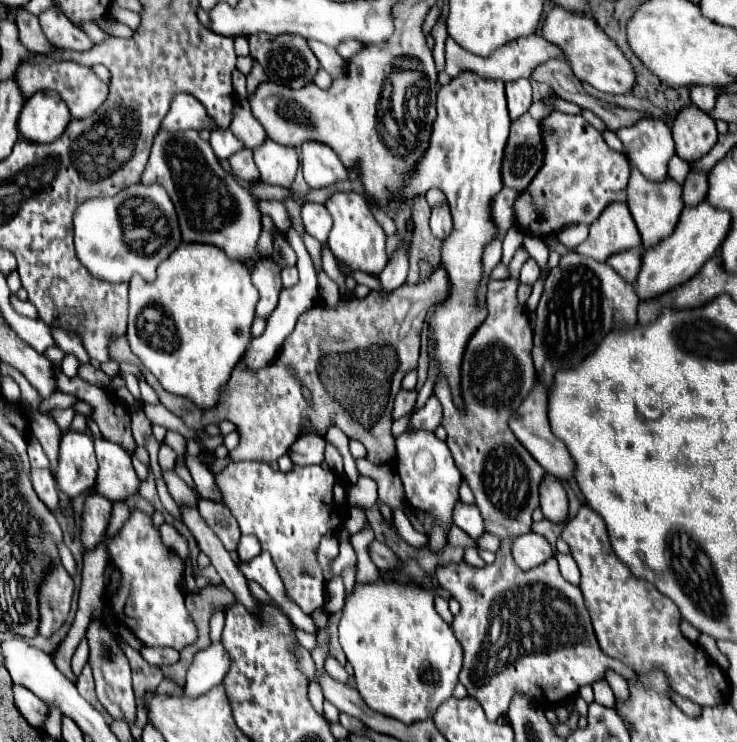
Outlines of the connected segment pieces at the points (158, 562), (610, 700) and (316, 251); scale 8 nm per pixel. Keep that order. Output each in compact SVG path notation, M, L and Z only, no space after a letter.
M138 510L132 512L122 530L108 542L108 552L110 562L122 574L120 588L112 594L116 618L126 624L144 646L170 646L182 650L192 644L196 640L196 626L184 606L184 594L178 588L184 562L162 544L150 516Z
M606 680L594 682L592 688L594 688L594 700L596 702L600 702L602 706L608 706L608 708L614 708L614 694L612 694L612 690L610 690Z
M303 233L301 237L309 254L311 255L315 269L321 268L322 267L321 243L312 236L310 236L308 233Z

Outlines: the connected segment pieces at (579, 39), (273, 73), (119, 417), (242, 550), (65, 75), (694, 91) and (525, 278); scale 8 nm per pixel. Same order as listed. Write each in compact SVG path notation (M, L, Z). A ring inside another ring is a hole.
M554 6L544 20L542 36L566 52L566 58L574 74L578 76L578 80L588 82L608 94L626 94L632 90L636 82L634 66L624 56L624 52L618 48L618 44L610 36L606 36L606 32L597 25L594 16L572 12L562 6Z
M254 34L248 38L250 42L250 56L256 58L266 76L280 86L290 86L294 90L304 88L306 84L310 84L320 68L318 58L314 56L314 52L310 50L310 46L306 44L306 38L302 36L292 36L292 34L282 34L282 36L268 36L268 34Z
M58 374L58 390L76 394L80 400L90 402L94 406L94 422L100 426L104 438L120 444L126 452L132 454L136 444L130 432L130 410L126 404L120 404L114 396L106 398L102 390L82 378L68 378L64 374Z
M242 534L236 552L238 552L240 560L250 560L250 558L258 556L260 554L260 542L258 542L258 538L248 536L248 534Z
M38 56L36 60L24 60L18 70L16 70L16 80L20 84L20 90L24 92L24 98L30 98L38 90L56 90L62 100L68 104L70 114L78 120L86 118L90 112L98 110L102 102L108 98L108 84L104 84L92 68L76 64L76 62L66 62L66 60L52 60L46 56Z
M692 86L690 88L690 100L692 104L696 104L698 108L702 108L704 112L714 110L714 102L718 98L718 90L710 88L710 86Z
M528 258L528 260L524 262L522 270L520 270L520 282L522 282L522 284L532 286L532 284L536 282L536 278L538 278L538 276L540 276L540 266L538 266L532 258Z

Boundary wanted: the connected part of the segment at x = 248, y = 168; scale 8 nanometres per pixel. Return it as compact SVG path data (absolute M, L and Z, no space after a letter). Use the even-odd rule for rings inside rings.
M250 148L238 150L238 154L230 156L228 162L230 162L230 168L232 168L234 176L240 178L240 180L250 182L250 180L256 180L256 178L260 176L260 174L258 174L258 168L256 168L256 164L254 164L252 150L250 150Z

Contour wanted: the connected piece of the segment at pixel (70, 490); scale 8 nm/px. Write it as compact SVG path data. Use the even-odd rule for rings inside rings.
M66 432L60 440L58 486L70 498L76 498L86 488L94 486L98 462L94 454L94 440L84 432Z

